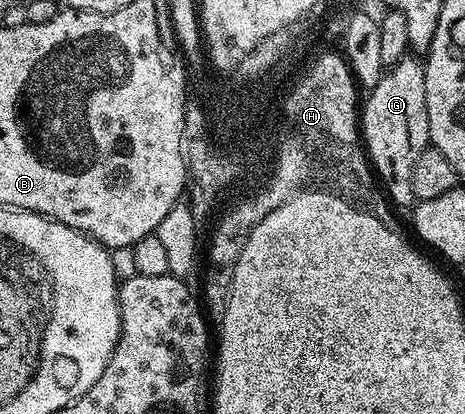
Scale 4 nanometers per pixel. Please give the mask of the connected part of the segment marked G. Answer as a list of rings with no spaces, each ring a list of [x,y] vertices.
[[[406,55],[401,58],[399,64],[390,66],[376,87],[368,92],[368,97],[364,107],[362,104],[359,115],[359,129],[361,139],[368,154],[370,163],[384,185],[387,197],[394,206],[412,208],[416,202],[416,197],[412,189],[412,177],[417,163],[423,152],[430,146],[430,123],[428,122],[428,112],[426,103],[426,77],[424,64],[413,55]]]

